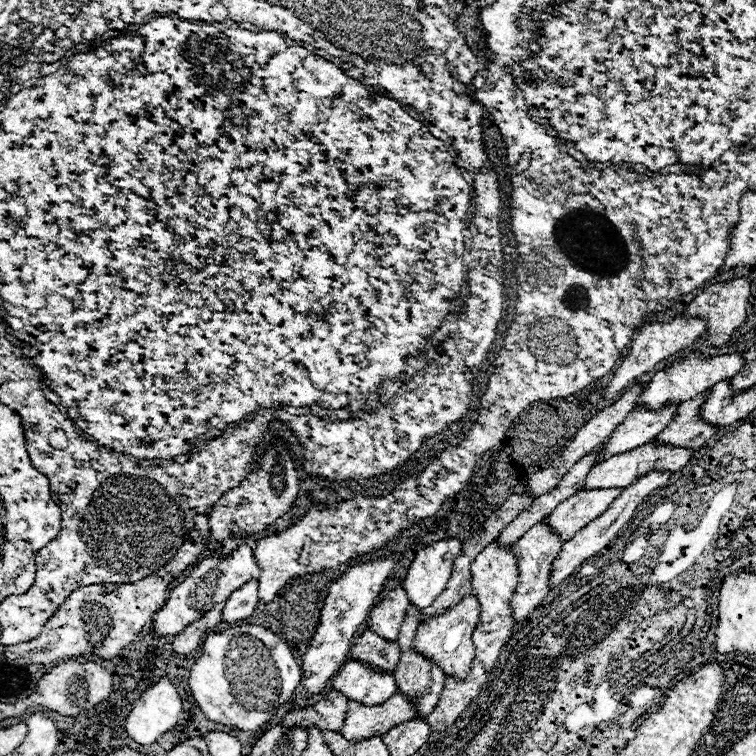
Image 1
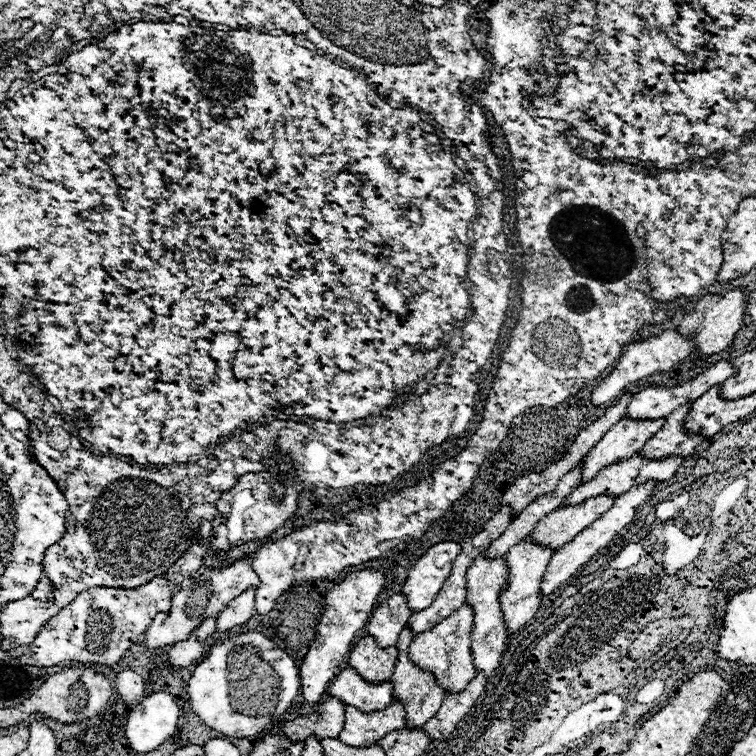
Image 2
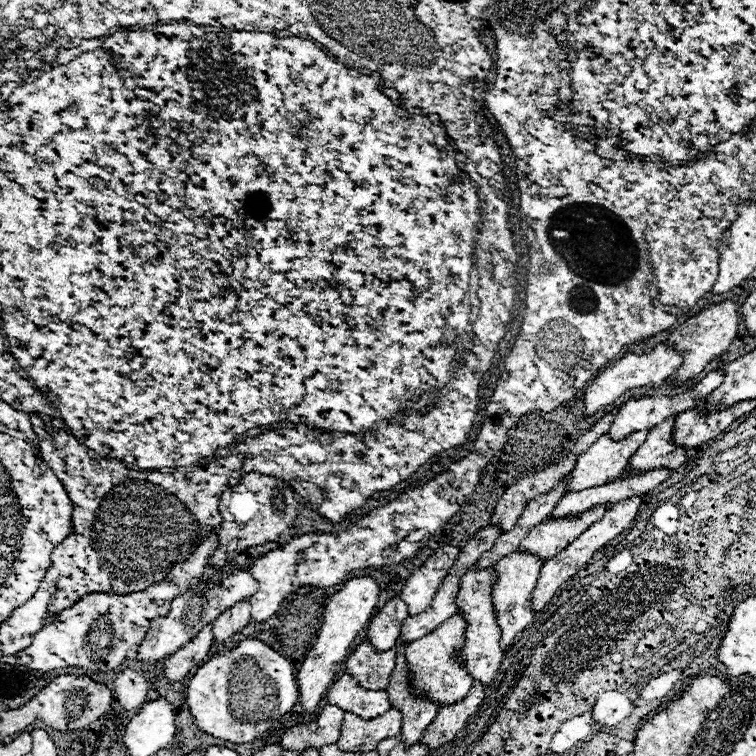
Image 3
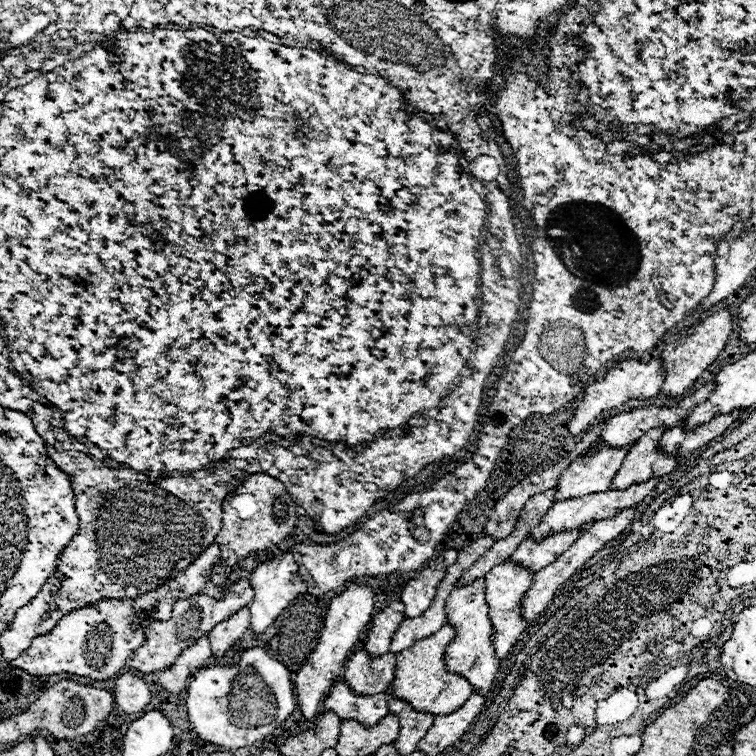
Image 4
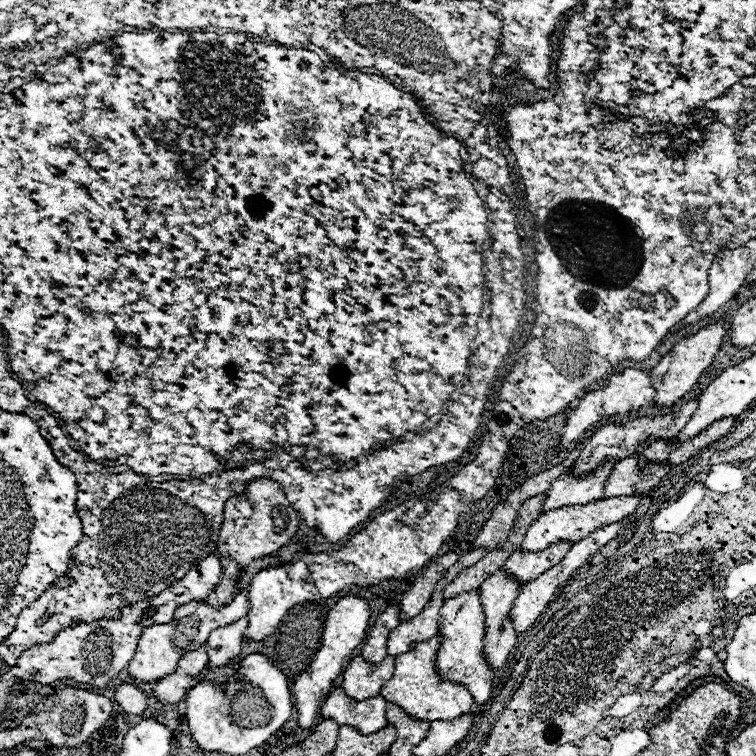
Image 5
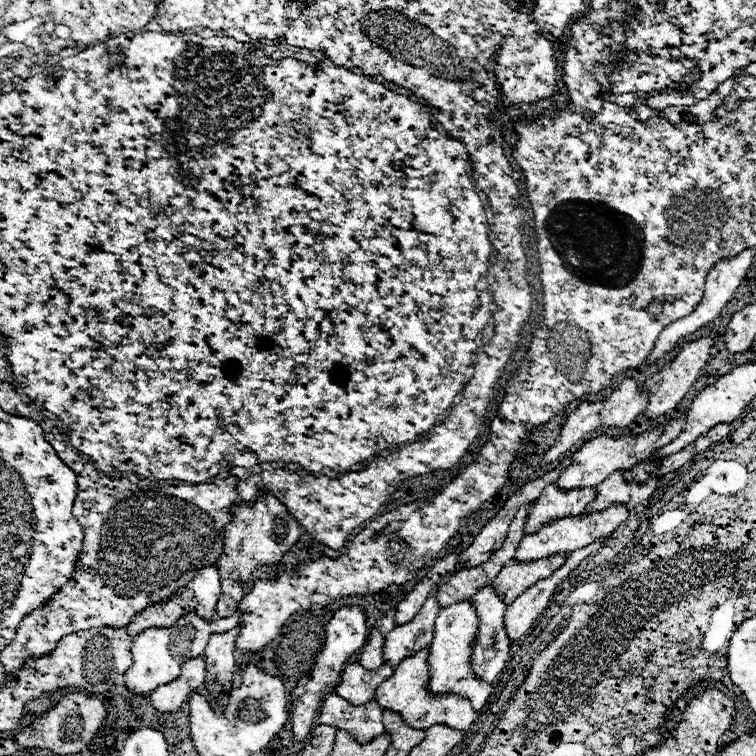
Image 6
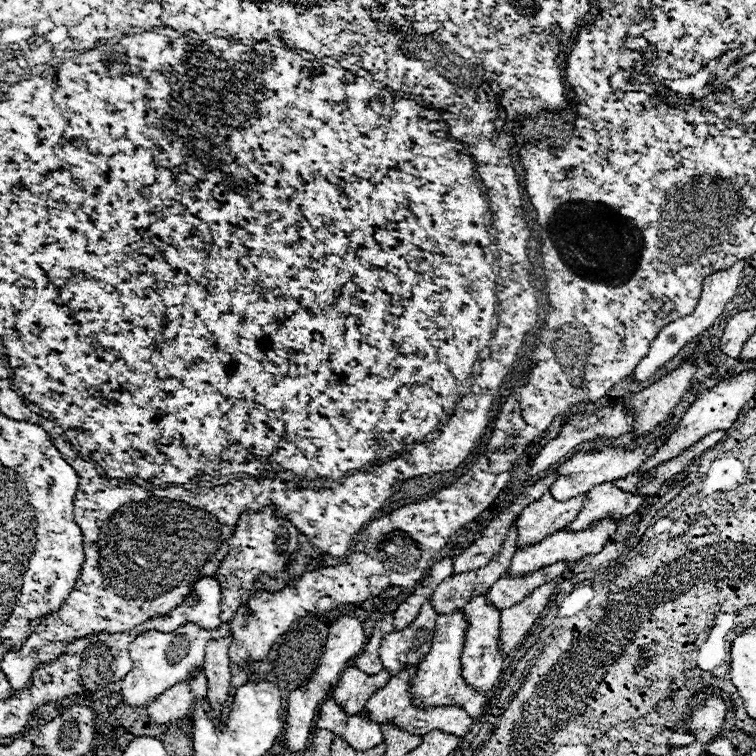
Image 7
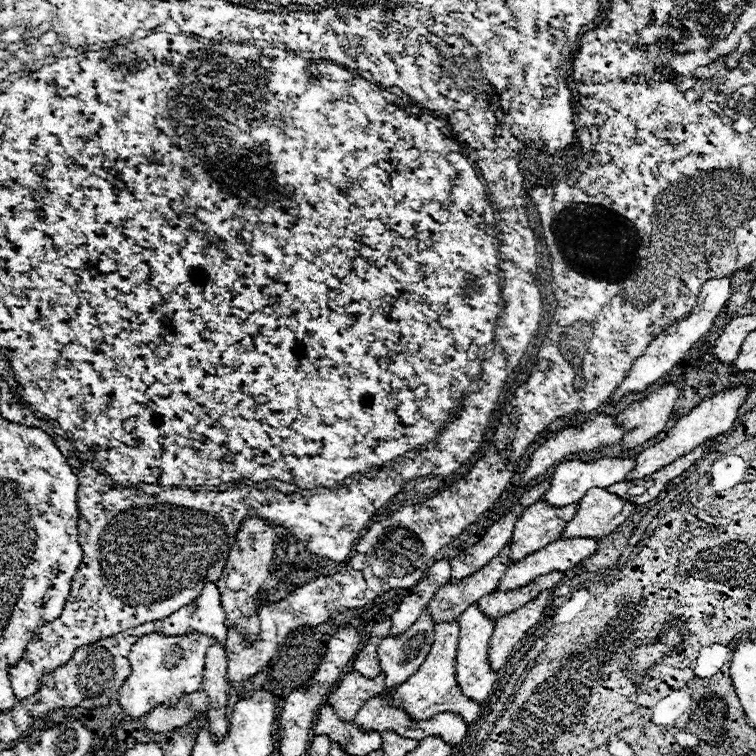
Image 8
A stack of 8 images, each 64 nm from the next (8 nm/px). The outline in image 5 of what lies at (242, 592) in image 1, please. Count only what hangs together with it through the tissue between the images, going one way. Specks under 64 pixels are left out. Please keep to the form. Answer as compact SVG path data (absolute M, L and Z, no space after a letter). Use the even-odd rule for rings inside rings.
M242 616L242 620L236 620L226 628L216 628L214 632L210 632L210 638L206 642L210 668L230 664L240 654L246 628L248 628L248 616Z

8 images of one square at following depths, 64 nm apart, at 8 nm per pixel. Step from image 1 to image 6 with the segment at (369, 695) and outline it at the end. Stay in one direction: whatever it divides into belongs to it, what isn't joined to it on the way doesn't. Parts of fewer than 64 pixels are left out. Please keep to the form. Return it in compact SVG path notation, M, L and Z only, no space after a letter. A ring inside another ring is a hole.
M330 694L320 706L320 724L336 726L338 730L348 730L358 742L368 742L384 732L382 708L376 700L364 706L352 706L338 694Z

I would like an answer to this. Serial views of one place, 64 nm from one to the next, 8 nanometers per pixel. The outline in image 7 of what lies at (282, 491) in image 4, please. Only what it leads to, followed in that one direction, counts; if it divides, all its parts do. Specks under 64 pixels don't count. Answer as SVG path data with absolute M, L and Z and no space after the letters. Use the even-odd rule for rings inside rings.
M274 504L266 506L260 512L242 512L234 534L228 540L228 554L226 560L220 564L216 578L220 582L222 588L222 602L220 602L220 620L232 620L236 616L238 606L242 606L244 600L248 600L252 596L254 590L250 590L256 584L256 578L260 574L268 574L268 576L276 576L280 570L286 568L288 558L292 552L298 550L298 528L288 522L286 518L278 518L274 514ZM234 570L242 570L246 574L232 574ZM244 590L246 592L240 592Z

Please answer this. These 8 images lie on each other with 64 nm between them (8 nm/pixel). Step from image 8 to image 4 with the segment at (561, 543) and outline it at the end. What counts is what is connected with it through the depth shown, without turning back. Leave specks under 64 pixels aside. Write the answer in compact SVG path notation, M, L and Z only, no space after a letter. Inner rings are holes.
M654 478L654 480L646 480L642 484L632 484L630 488L626 490L606 490L606 492L592 492L590 496L582 496L580 500L562 500L562 502L556 502L554 508L550 508L544 516L542 516L542 522L538 526L534 526L530 530L530 534L540 540L542 536L550 534L550 532L560 532L560 530L566 530L566 528L580 528L580 526L586 526L586 524L594 524L598 520L604 520L604 518L610 518L614 516L616 512L620 512L622 508L626 506L632 506L632 504L640 504L648 492L652 492L656 488L656 484L660 482L662 478Z

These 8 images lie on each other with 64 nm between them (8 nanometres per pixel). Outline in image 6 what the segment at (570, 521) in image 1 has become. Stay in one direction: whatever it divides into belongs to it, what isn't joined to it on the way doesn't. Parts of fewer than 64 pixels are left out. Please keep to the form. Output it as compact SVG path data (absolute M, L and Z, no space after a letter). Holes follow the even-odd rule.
M562 554L550 556L546 560L530 560L530 564L518 564L518 560L514 558L510 560L510 564L506 564L506 568L502 568L498 578L494 580L494 586L500 592L504 592L504 602L510 604L520 592L524 592L534 582L550 576L564 562L566 562L566 556Z

